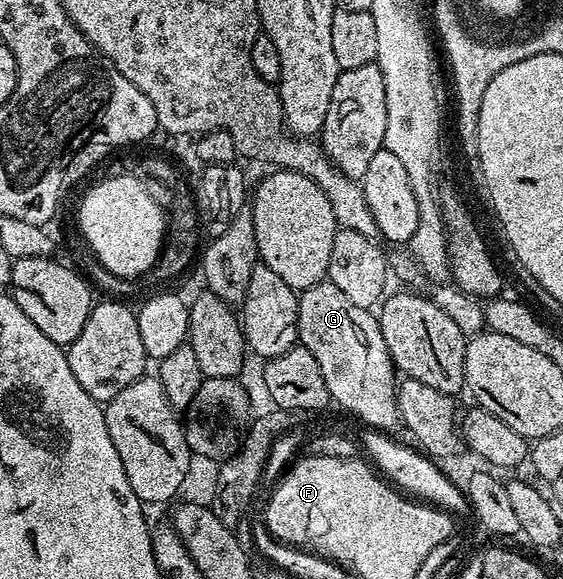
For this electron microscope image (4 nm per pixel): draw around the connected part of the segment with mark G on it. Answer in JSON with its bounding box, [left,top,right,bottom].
[298,278,399,433]

